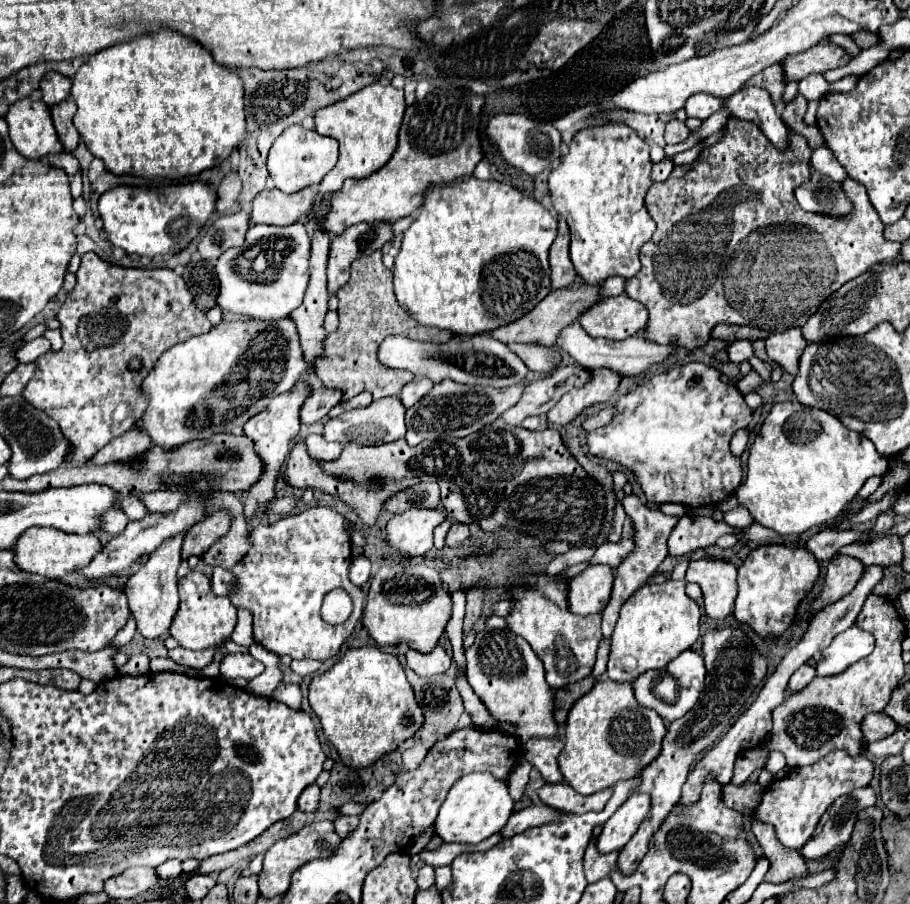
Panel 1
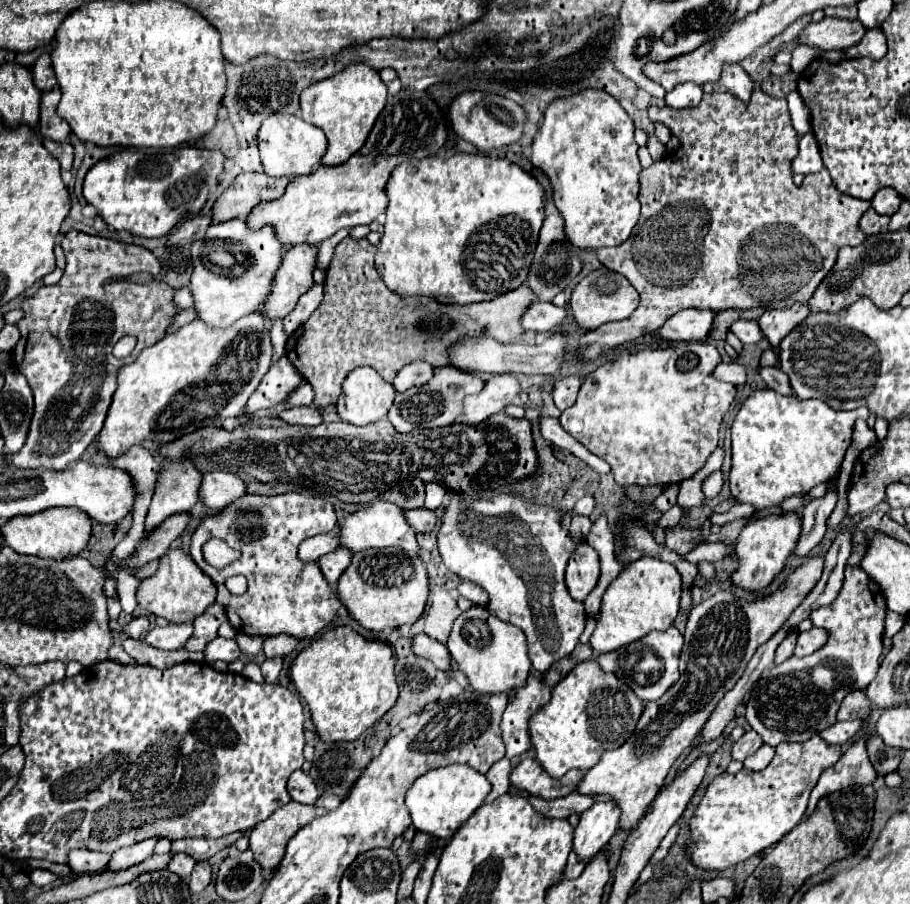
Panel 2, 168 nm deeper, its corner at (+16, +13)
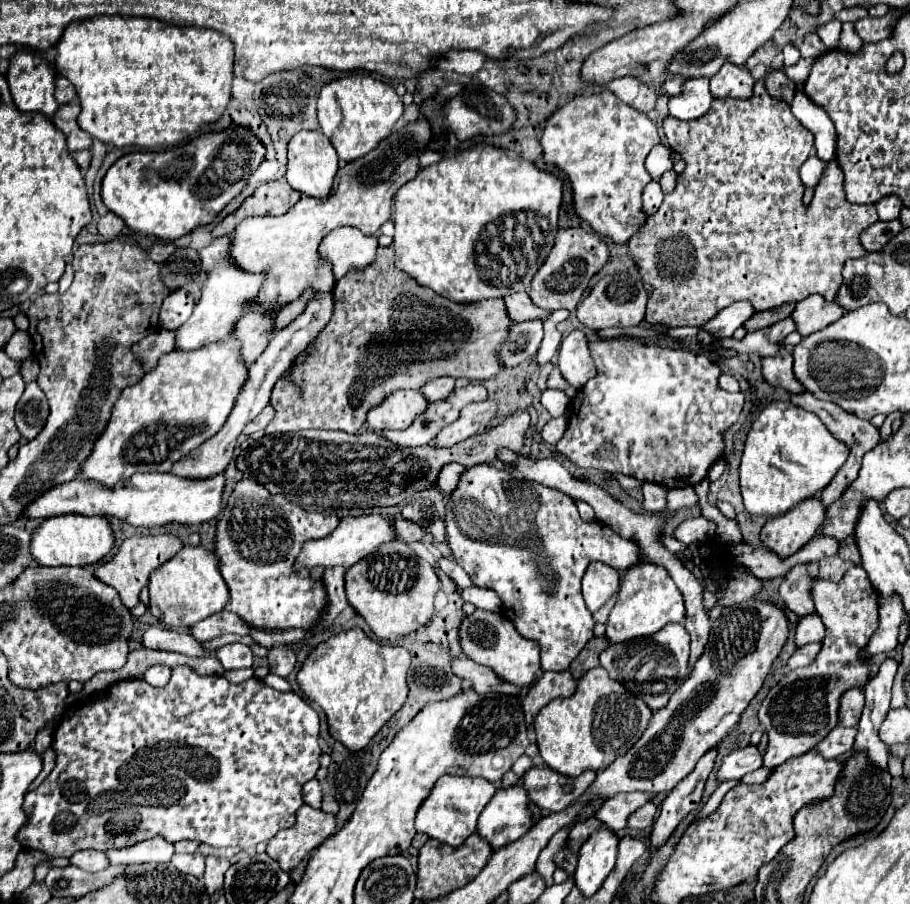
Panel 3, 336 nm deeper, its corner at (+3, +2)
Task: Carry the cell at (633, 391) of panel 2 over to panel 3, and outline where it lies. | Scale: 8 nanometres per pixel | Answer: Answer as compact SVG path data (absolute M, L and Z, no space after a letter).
M633 338L589 342L597 376L589 380L571 402L571 418L557 450L579 468L621 472L641 482L655 482L663 488L697 486L707 478L713 462L725 454L725 432L737 422L745 396L731 394L717 386L721 368L703 354L643 346Z

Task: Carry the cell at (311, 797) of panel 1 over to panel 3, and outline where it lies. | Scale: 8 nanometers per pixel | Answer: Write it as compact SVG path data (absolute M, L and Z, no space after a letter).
M309 780L309 782L303 786L303 800L305 800L305 804L309 804L311 808L321 808L323 790L321 790L321 784L319 784L317 780Z

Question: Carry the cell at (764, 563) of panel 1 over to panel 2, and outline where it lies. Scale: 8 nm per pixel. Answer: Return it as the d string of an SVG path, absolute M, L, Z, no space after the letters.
M784 513L784 515L770 515L762 519L752 519L736 541L736 557L738 557L738 569L732 575L734 585L740 585L744 589L756 591L764 589L784 567L786 559L794 551L800 537L800 517L796 513Z

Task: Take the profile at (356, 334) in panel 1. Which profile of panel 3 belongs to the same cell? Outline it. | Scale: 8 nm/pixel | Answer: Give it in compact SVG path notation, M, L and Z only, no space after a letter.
M379 248L377 258L369 266L361 270L349 270L349 274L337 280L333 288L335 306L329 324L307 346L305 354L301 354L291 366L291 382L279 380L273 388L271 404L275 408L275 418L265 428L267 434L285 434L305 428L343 430L357 434L357 430L365 424L367 410L393 390L419 390L419 386L423 386L429 378L437 376L463 376L471 382L489 380L505 368L503 360L499 358L499 348L509 338L513 322L507 314L503 298L489 298L485 302L465 306L459 302L449 302L441 296L431 296L429 288L417 286L413 278L401 274L393 266L393 258L393 248Z

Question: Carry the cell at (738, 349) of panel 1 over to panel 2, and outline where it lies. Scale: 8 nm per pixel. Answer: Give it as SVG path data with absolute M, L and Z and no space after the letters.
M740 319L740 321L732 323L730 329L734 331L734 335L736 335L742 343L756 343L756 341L760 341L760 339L764 337L756 319L752 319L752 321Z

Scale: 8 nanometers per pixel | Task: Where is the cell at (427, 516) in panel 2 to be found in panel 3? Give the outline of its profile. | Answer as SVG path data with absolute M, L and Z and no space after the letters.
M395 520L395 530L397 530L397 538L403 540L405 544L411 544L411 542L421 542L423 536L427 534L419 524L411 522L411 520Z

